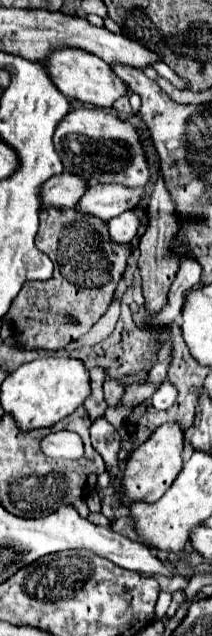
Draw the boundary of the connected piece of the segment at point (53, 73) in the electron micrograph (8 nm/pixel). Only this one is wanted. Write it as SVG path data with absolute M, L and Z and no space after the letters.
M69 47L57 49L57 51L51 51L41 63L45 63L49 79L67 99L77 99L81 103L91 103L95 107L107 109L125 93L125 83L117 79L113 69L105 61L97 59L97 55L91 55L87 51L77 51Z

